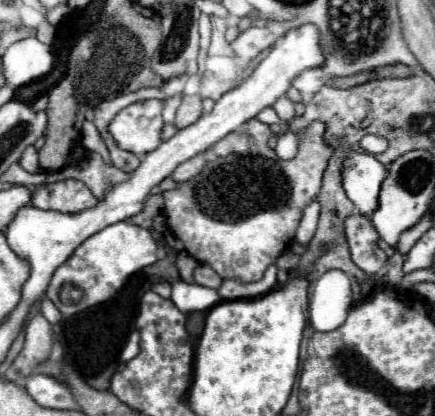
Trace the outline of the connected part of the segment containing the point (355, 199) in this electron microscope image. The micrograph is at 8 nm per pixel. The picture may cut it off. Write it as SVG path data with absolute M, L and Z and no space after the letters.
M349 150L347 156L343 158L343 170L341 170L343 190L347 198L365 216L369 216L377 208L377 196L385 176L387 176L385 166L367 152Z

